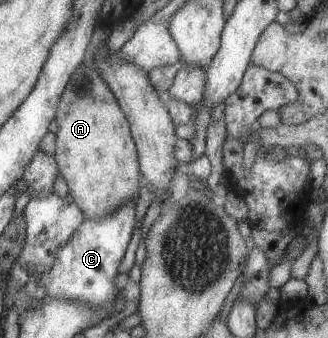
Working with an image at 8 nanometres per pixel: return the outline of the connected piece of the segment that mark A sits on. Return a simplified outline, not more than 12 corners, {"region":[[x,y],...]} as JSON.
{"region":[[82,62],[54,109],[54,161],[85,219],[143,185],[130,128]]}

